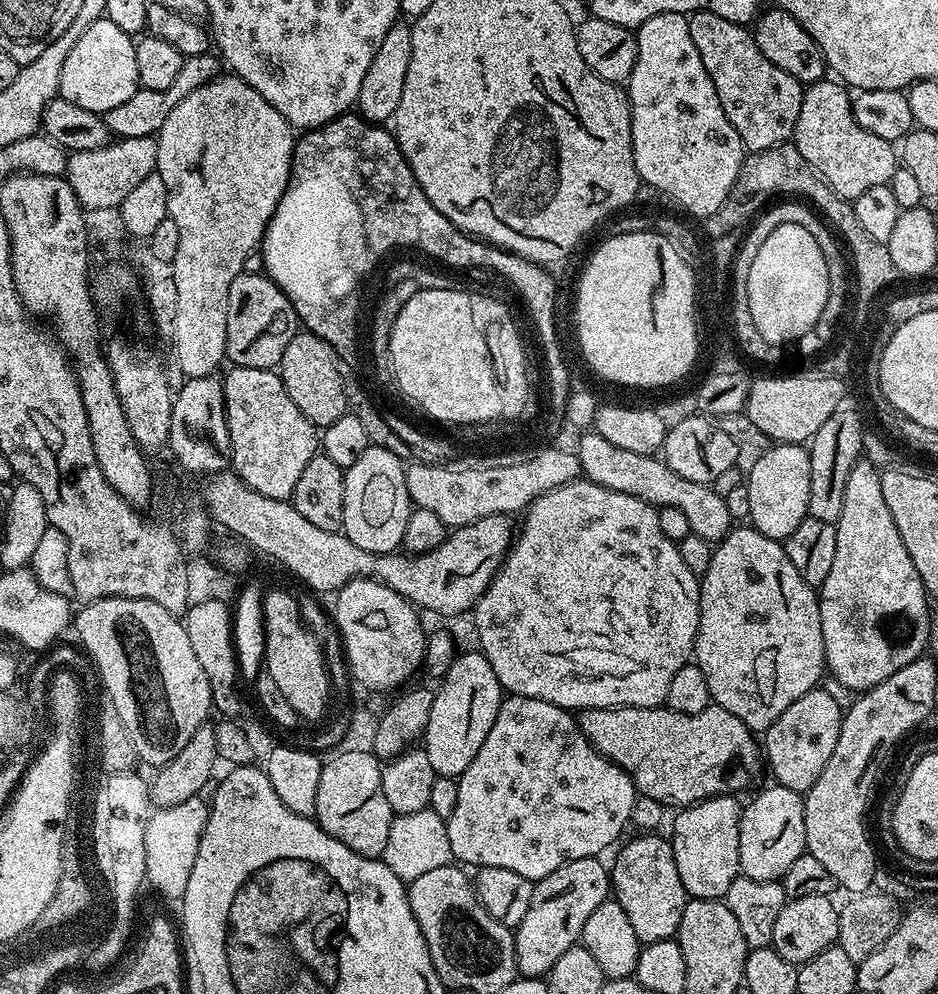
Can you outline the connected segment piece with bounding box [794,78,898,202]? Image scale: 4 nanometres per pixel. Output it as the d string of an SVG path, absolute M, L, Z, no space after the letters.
M825 78L805 87L802 110L798 110L794 143L802 158L810 162L812 169L841 198L851 202L858 198L858 194L891 181L898 166L898 152L892 142L858 124L849 89L843 83L831 79Z

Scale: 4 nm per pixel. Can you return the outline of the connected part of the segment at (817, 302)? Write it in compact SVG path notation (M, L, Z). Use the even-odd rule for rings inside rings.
M792 225L779 233L773 233L770 242L765 242L762 255L757 256L747 275L746 294L749 295L750 315L762 338L774 345L799 341L820 320L828 294L827 262L810 230Z

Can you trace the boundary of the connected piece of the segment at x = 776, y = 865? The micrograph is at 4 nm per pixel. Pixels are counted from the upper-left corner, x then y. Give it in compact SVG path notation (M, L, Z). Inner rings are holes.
M764 788L749 804L743 805L738 830L738 862L741 873L755 880L779 881L790 870L790 865L806 850L806 822L804 821L803 795L789 788Z

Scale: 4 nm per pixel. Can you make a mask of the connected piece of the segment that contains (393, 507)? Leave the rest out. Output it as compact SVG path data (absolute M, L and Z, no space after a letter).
M368 447L344 474L344 535L362 550L395 552L403 545L409 511L405 461L385 448Z

